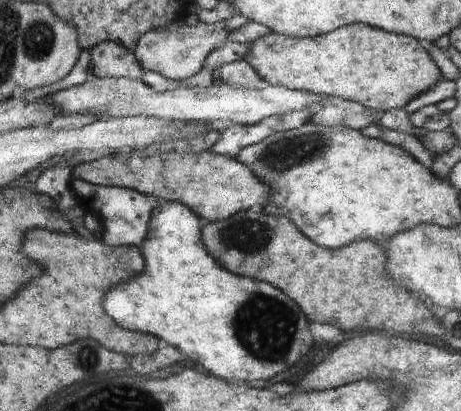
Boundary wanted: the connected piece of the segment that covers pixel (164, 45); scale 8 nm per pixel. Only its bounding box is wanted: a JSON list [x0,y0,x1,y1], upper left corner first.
[136,21,229,82]

